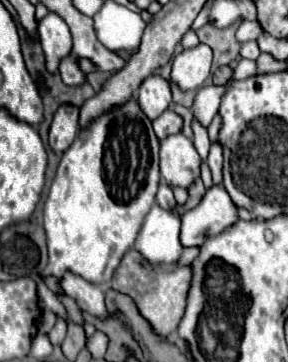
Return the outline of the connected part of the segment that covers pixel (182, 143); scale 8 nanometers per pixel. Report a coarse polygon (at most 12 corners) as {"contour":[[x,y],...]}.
{"contour":[[183,134],[161,142],[161,176],[187,188],[201,158]]}

